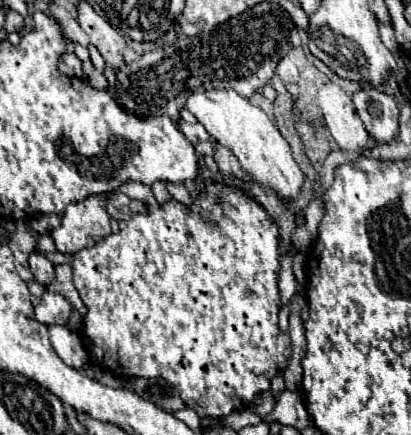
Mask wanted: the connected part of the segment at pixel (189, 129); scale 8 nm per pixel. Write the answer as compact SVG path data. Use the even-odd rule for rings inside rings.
M178 121L178 129L196 145L196 143L200 143L200 141L208 141L210 139L210 135L208 135L208 131L200 125L200 123L196 123L196 125L190 125L190 123L186 123L186 121Z

